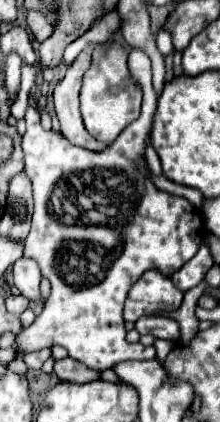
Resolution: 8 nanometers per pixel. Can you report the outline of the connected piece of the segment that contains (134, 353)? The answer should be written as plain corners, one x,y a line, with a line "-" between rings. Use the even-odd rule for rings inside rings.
134,47
130,51
128,65
132,77
140,83
144,93
142,113
128,129
120,133
120,137
108,147
108,151
84,151
82,147
68,143
64,135
56,131
44,131
36,109
28,107
26,111
26,135
22,139
22,149
26,161
24,171
28,171
28,177
34,185
34,217
30,235
26,237
24,257
36,259
42,277
46,277
52,285
52,293
46,299
44,309
36,317
36,321
30,327
22,329
22,333
18,333
16,347
20,349
20,357
42,347
62,345
64,349
68,349
68,355
72,359
78,359
98,371
110,369
120,361
154,359
154,347
126,341
122,307
128,291
150,269
158,269
166,277
170,277
200,249
204,229
200,209
196,209
194,223
194,207
182,197
156,189
144,171
142,157
158,97
152,87
148,55
142,49
-
92,169
124,173
124,199
120,199
118,205
108,205
108,209
114,211
104,213
102,223
92,223
86,217
66,223
60,217
50,215
48,199
54,185
62,177

